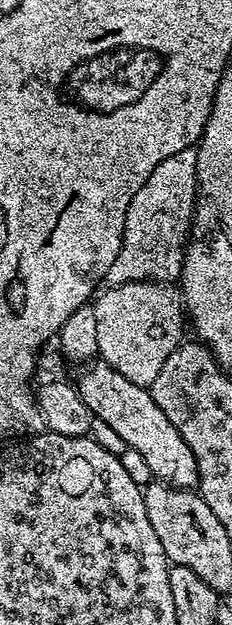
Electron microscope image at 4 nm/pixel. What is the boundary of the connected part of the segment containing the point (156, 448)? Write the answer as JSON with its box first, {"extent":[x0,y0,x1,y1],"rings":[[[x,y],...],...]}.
{"extent":[74,361,200,490],"rings":[[[97,361],[81,370],[84,371],[81,372],[80,379],[75,379],[74,385],[76,391],[82,396],[89,415],[92,418],[106,420],[106,424],[110,424],[110,428],[114,428],[114,432],[118,432],[118,436],[122,436],[122,440],[126,440],[128,449],[138,452],[144,457],[155,481],[164,482],[176,490],[193,489],[200,481],[198,462],[194,460],[190,446],[179,435],[178,428],[174,428],[174,424],[170,424],[170,420],[166,420],[166,412],[162,412],[162,408],[158,408],[158,404],[154,404],[151,389],[131,383],[130,380],[126,380],[126,376],[122,376],[120,372],[114,372],[114,368],[110,368],[102,361]]]}

